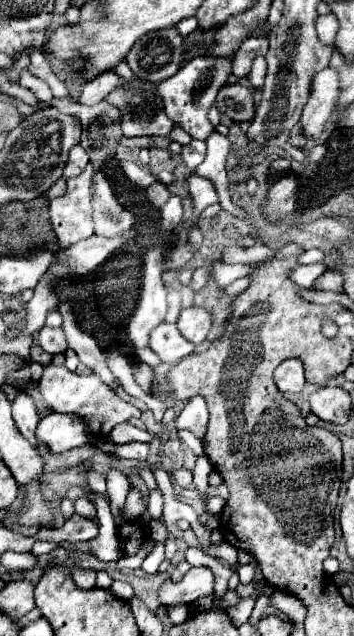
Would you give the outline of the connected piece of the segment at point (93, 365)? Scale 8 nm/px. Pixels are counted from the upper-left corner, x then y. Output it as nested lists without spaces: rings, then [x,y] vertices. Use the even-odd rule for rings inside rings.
[[[62,301],[62,303],[58,305],[58,311],[60,311],[62,317],[64,317],[62,329],[64,329],[64,333],[66,333],[68,347],[70,347],[72,351],[76,351],[76,355],[80,357],[80,361],[82,361],[92,373],[96,373],[100,379],[104,379],[104,383],[106,383],[112,391],[116,391],[116,385],[114,385],[116,379],[114,379],[112,371],[110,371],[108,365],[106,365],[106,355],[102,353],[102,349],[98,347],[98,343],[94,341],[92,335],[88,335],[88,333],[84,333],[84,331],[78,329],[78,325],[76,325],[76,321],[74,321],[74,315],[70,313],[70,303]]]

